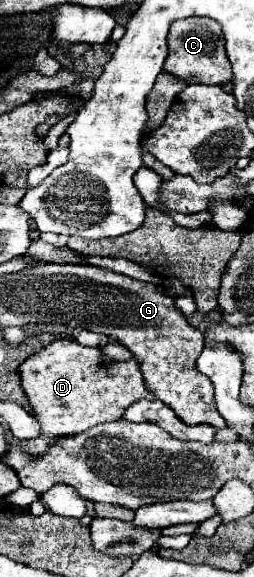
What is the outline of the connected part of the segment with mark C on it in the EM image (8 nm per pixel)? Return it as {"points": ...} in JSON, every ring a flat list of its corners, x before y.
{"points":[[184,18,176,20,168,32,168,58,164,70,176,74,186,84,224,84,232,80,232,66,226,58,222,28,212,18]]}

